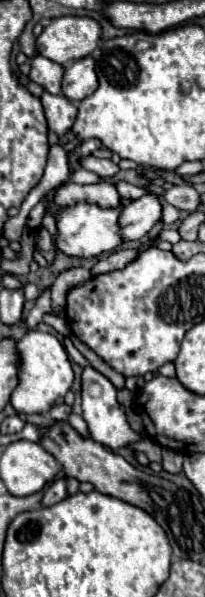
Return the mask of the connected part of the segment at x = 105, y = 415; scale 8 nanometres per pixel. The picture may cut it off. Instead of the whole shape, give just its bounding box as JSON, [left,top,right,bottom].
[82,366,146,450]

